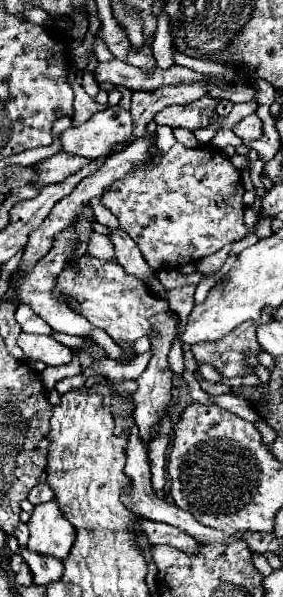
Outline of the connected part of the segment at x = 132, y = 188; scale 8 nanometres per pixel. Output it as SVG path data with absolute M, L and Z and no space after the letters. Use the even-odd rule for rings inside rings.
M174 144L168 152L160 156L158 164L138 164L130 174L116 180L106 196L106 206L118 218L120 228L138 244L144 260L152 264L152 268L162 270L194 264L218 252L222 246L244 238L248 230L242 220L242 194L244 186L240 182L240 172L220 148L186 148L182 144Z

